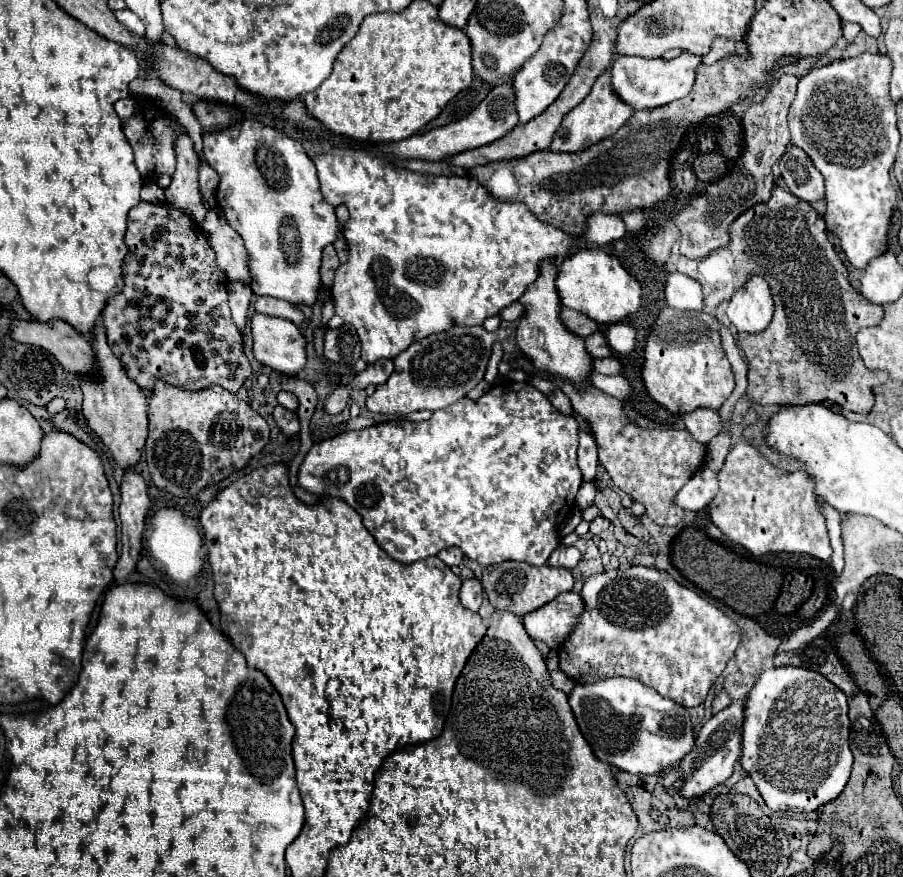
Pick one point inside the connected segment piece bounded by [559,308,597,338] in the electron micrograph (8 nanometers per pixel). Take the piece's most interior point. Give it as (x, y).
(584, 326)

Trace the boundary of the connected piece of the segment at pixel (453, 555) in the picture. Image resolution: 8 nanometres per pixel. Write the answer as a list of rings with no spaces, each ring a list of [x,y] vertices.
[[[445,548],[445,550],[441,550],[439,554],[437,554],[447,566],[459,566],[461,564],[461,560],[463,560],[463,552],[459,550],[459,548]]]

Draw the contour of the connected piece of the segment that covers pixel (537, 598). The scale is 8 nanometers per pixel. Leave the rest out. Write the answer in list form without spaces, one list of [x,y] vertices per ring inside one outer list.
[[[503,562],[497,566],[487,566],[483,570],[483,588],[489,602],[499,610],[509,610],[517,616],[525,616],[543,604],[557,598],[561,592],[569,592],[573,588],[573,576],[567,568],[553,566],[531,566],[523,562]]]

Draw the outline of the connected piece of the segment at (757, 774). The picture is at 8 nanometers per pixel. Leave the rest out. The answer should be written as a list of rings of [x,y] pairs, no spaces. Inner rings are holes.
[[[769,668],[757,678],[745,702],[741,766],[771,810],[815,812],[843,792],[853,764],[847,710],[847,696],[813,670]]]

